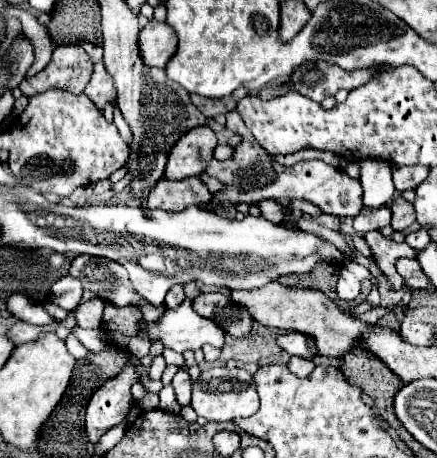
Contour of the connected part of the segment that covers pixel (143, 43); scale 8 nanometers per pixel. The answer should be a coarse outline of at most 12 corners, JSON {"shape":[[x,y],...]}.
{"shape":[[166,21],[140,31],[144,63],[164,69],[178,39]]}

